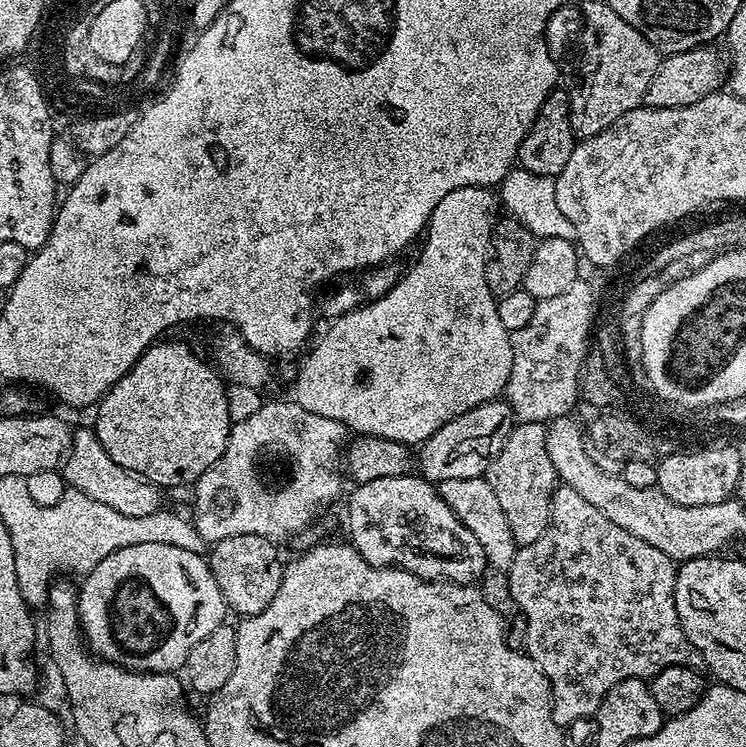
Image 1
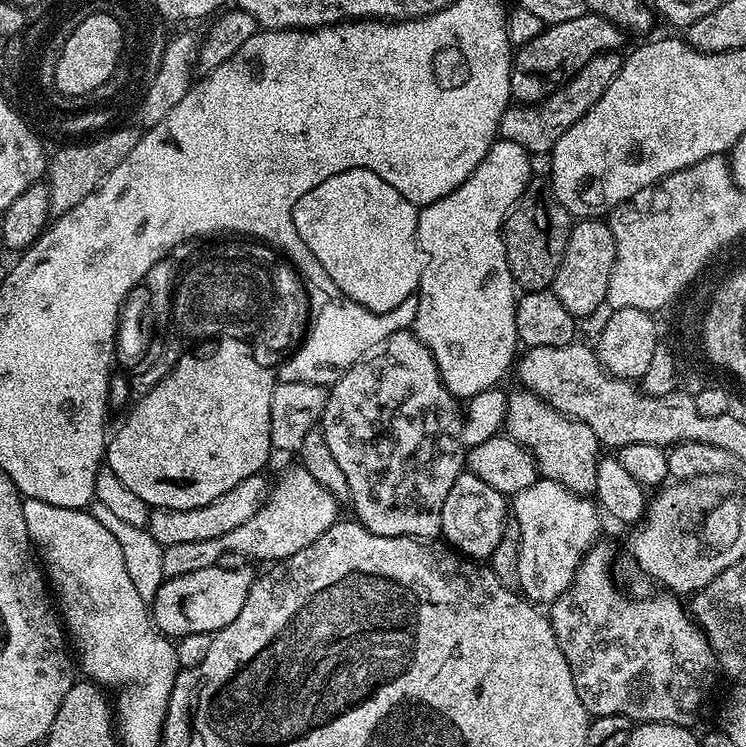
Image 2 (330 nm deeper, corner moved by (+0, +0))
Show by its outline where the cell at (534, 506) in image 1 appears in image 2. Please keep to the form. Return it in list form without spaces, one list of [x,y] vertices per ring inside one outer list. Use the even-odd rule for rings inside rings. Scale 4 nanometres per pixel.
[[[519,391],[507,393],[508,410],[504,415],[503,431],[534,457],[536,471],[543,479],[558,482],[569,492],[591,493],[596,487],[596,462],[602,455],[602,445],[598,438],[594,438],[594,430],[563,416],[534,393]]]

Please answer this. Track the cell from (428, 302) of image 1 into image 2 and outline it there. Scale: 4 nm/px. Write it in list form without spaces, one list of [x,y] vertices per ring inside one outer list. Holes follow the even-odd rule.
[[[497,139],[492,149],[486,154],[486,158],[482,158],[482,162],[478,162],[478,166],[474,170],[474,174],[470,174],[470,178],[466,178],[466,182],[462,182],[462,186],[458,186],[450,194],[446,194],[442,198],[438,198],[433,204],[425,204],[419,209],[417,218],[417,242],[423,255],[426,257],[424,261],[424,269],[421,270],[420,285],[417,290],[417,312],[414,323],[414,331],[416,337],[423,342],[432,352],[434,362],[440,371],[442,382],[450,390],[450,394],[457,398],[467,398],[484,392],[487,388],[497,387],[501,382],[500,379],[504,375],[509,375],[510,369],[513,367],[514,361],[517,359],[518,341],[516,339],[516,301],[518,299],[518,289],[516,283],[512,280],[510,274],[510,266],[506,258],[506,250],[504,249],[504,217],[520,201],[520,197],[524,195],[530,181],[533,179],[532,167],[528,161],[530,153],[518,146],[518,142],[513,140]]]

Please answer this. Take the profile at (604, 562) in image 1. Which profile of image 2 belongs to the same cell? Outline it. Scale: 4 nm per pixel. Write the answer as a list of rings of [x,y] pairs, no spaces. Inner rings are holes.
[[[597,542],[588,549],[588,553],[580,560],[578,570],[569,586],[557,600],[550,605],[550,619],[554,638],[558,638],[558,646],[562,646],[562,654],[566,654],[566,662],[570,662],[570,674],[574,674],[574,686],[578,690],[578,698],[582,698],[582,706],[586,706],[589,717],[609,716],[618,714],[630,718],[641,724],[677,724],[683,728],[695,725],[696,715],[700,707],[708,700],[712,687],[716,684],[716,659],[718,653],[712,647],[712,643],[704,637],[704,632],[699,624],[692,619],[689,609],[680,605],[681,597],[667,590],[657,591],[657,596],[640,596],[637,600],[627,600],[622,593],[616,589],[616,584],[611,580],[612,576],[612,548],[603,542]]]

